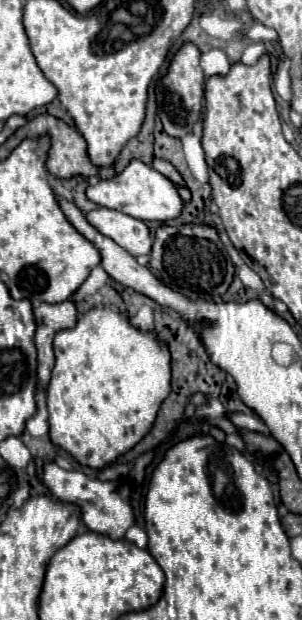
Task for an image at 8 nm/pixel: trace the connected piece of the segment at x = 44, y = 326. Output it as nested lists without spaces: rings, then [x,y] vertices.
[[[62,301],[56,305],[40,303],[34,309],[36,317],[36,335],[34,343],[38,349],[38,385],[36,389],[46,389],[50,381],[50,373],[54,367],[54,353],[52,353],[52,339],[62,329],[72,329],[76,325],[76,307],[72,301]]]

